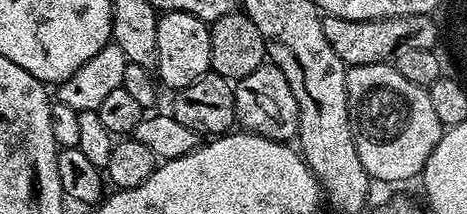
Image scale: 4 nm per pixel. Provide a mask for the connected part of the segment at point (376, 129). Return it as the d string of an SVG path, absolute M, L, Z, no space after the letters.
M390 63L347 68L346 90L350 126L366 174L375 182L417 178L444 132L429 92L421 85L408 83Z

